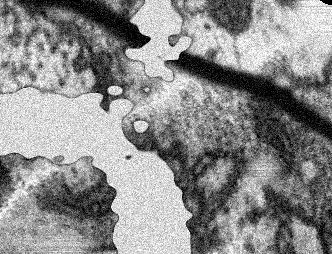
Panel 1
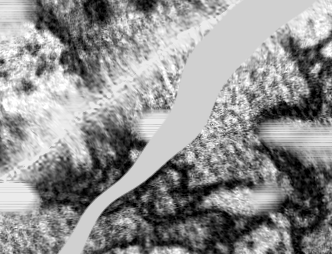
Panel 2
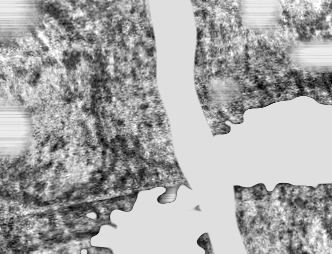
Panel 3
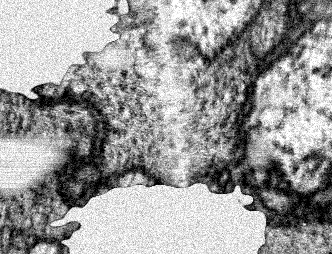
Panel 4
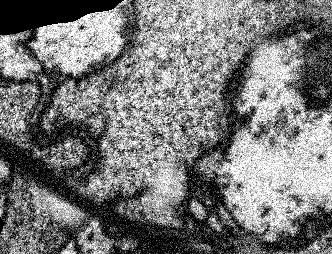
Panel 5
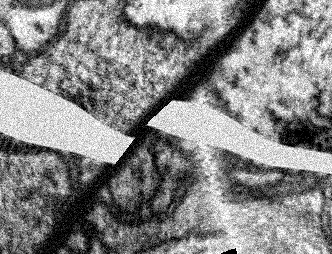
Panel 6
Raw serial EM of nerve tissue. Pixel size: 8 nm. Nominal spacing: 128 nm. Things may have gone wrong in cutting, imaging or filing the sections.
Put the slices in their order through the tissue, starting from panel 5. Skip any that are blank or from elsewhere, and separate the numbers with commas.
5, 3, 1, 2, 4, 6

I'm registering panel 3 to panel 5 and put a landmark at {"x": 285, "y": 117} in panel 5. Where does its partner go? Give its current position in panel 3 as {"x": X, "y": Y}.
{"x": 48, "y": 79}

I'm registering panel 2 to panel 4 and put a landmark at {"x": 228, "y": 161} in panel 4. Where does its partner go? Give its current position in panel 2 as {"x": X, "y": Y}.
{"x": 115, "y": 138}

